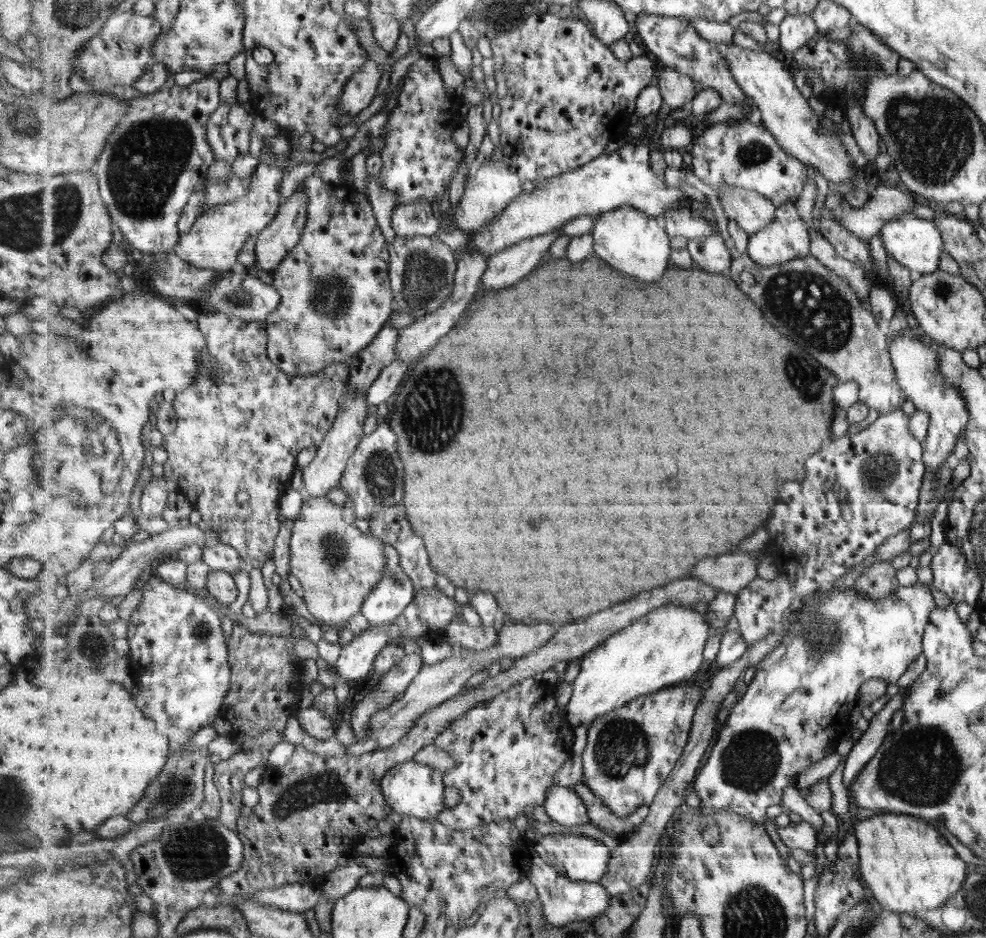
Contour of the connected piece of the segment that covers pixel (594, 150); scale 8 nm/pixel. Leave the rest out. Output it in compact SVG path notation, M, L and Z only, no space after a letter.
M533 14L519 28L506 32L499 39L492 40L492 49L494 50L493 75L496 83L494 93L496 93L497 104L501 106L499 122L503 161L520 176L522 181L537 180L539 185L545 180L558 177L567 171L574 171L576 168L598 159L599 156L603 155L603 150L607 144L615 144L615 140L619 140L619 136L626 135L627 127L631 125L631 114L636 114L639 95L644 88L653 82L653 76L655 76L653 60L641 55L623 63L618 57L615 57L615 52L612 52L610 45L605 44L594 31L589 30L589 26L585 22L563 20L561 14L539 14L539 16Z

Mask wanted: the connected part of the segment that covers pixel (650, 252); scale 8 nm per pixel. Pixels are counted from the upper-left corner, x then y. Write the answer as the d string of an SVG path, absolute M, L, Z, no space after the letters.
M627 206L603 213L596 217L591 233L595 254L627 276L644 282L658 282L671 264L671 240L664 221L638 208Z

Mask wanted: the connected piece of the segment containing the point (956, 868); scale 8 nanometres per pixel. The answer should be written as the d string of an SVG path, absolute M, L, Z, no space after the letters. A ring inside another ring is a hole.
M881 813L857 821L855 830L859 839L861 880L869 889L871 899L881 909L891 913L920 914L940 908L961 889L965 880L965 862L959 860L957 852L947 844L947 839L923 820L917 821L913 816L899 813Z

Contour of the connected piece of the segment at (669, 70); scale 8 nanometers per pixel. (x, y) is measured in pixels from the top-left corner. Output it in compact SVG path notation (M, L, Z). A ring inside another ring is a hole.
M664 66L660 73L658 86L662 92L664 102L671 108L683 108L693 102L697 88L696 80L677 71L675 67Z

